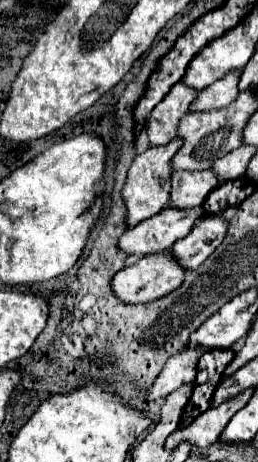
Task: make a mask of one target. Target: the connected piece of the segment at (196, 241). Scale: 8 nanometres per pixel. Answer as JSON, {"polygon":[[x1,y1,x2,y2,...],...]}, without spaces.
{"polygon":[[224,212,218,214,206,214,196,222,196,228,184,238,178,240,172,246,172,252,176,252,176,258,180,264,184,264,186,270,198,268,214,250,222,244,224,236,228,232,228,218]]}

